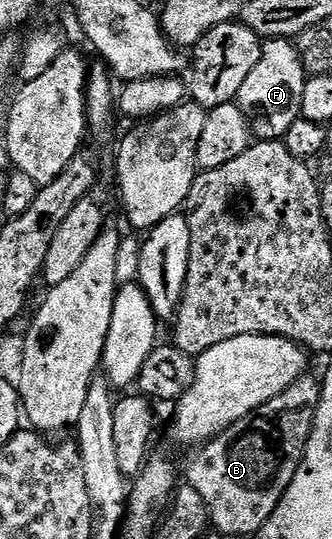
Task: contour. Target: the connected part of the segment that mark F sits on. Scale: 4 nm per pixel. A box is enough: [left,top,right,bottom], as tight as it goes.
[236,39,307,140]

